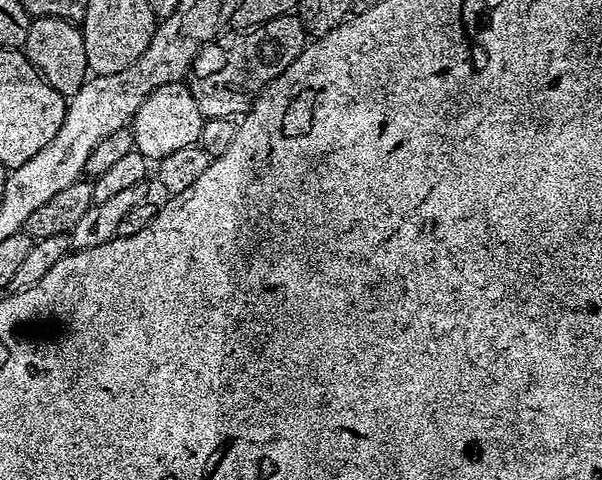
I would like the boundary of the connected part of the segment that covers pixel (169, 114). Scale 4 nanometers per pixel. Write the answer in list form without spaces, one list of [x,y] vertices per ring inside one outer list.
[[[181,80],[162,84],[138,108],[132,118],[130,129],[133,134],[135,150],[149,160],[159,160],[170,156],[170,152],[179,152],[181,148],[197,145],[200,133],[206,121],[205,111],[202,109],[201,99],[192,92],[191,85]]]

